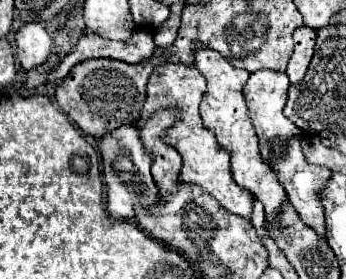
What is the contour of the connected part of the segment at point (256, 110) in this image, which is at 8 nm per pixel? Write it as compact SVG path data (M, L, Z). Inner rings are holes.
M260 70L260 72L252 72L248 78L248 84L244 86L244 98L246 98L246 106L248 106L248 114L250 120L254 124L258 142L260 142L260 154L262 158L276 170L278 180L282 182L288 200L292 202L292 206L296 208L296 212L300 214L300 218L314 228L318 234L326 234L324 228L324 210L320 206L320 198L318 198L318 190L320 186L324 186L324 182L328 182L330 178L330 170L326 170L324 166L314 166L308 164L302 148L300 148L300 140L302 140L302 130L296 128L284 114L284 102L288 96L288 86L290 80L284 72L276 72L276 70Z

